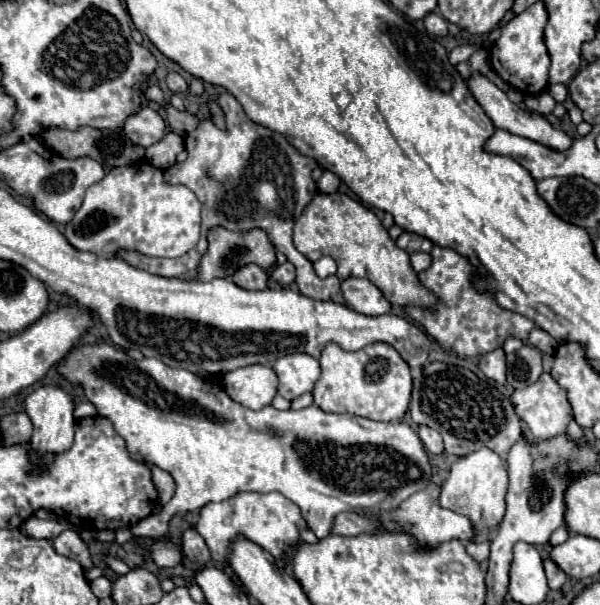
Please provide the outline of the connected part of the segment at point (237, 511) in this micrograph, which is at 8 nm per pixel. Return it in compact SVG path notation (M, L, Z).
M239 493L219 503L207 503L201 509L201 523L197 523L197 531L205 539L213 561L225 561L235 535L243 535L269 551L277 559L279 567L283 567L281 555L299 541L301 529L307 529L307 523L301 517L299 507L281 493Z

